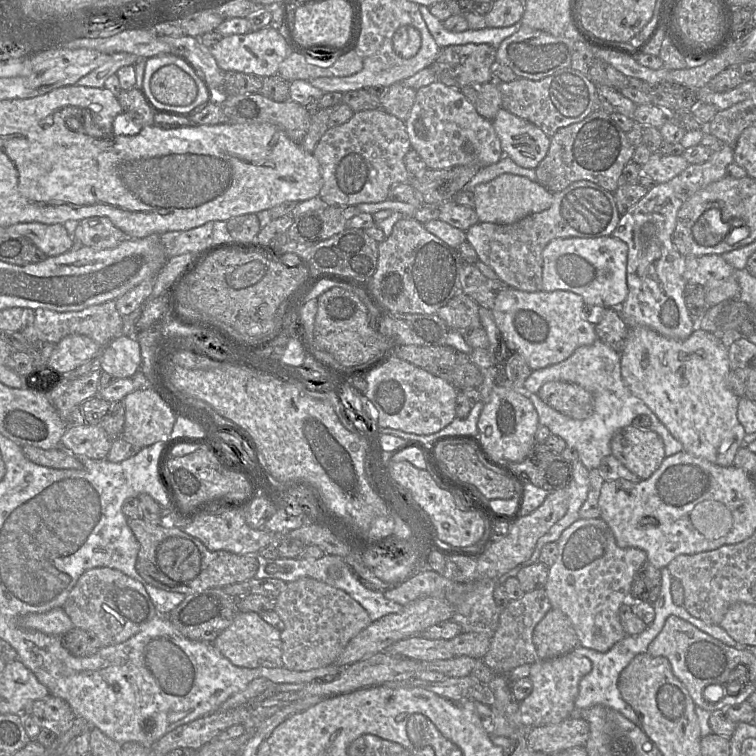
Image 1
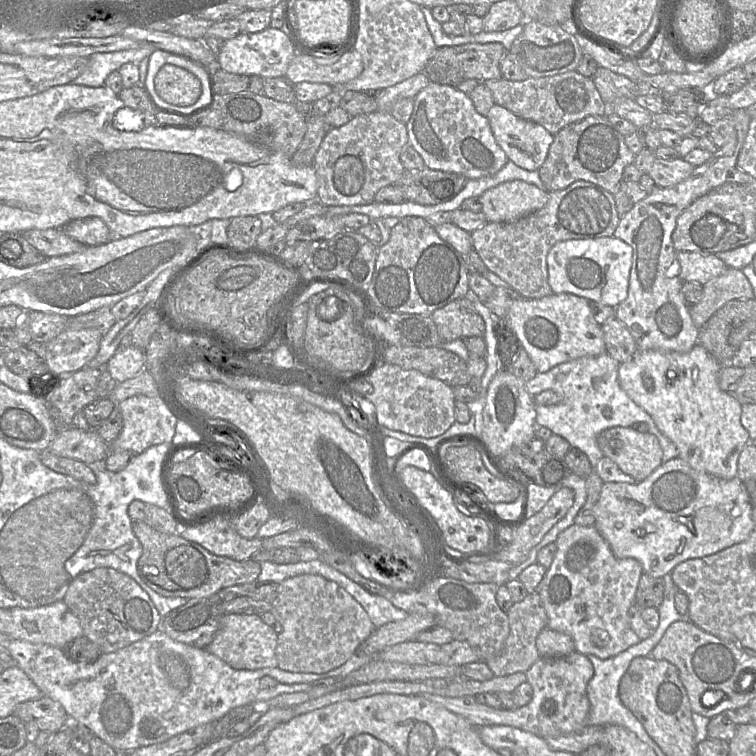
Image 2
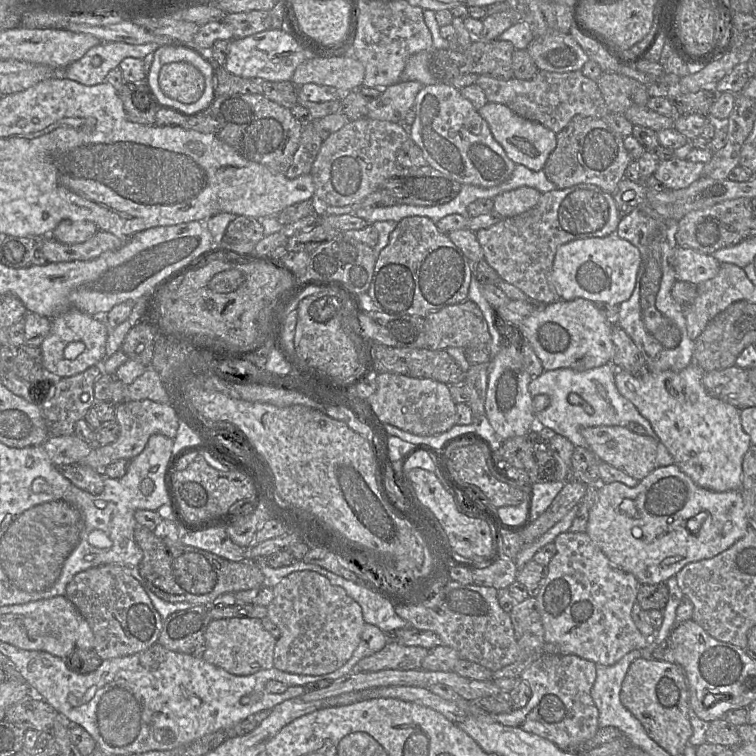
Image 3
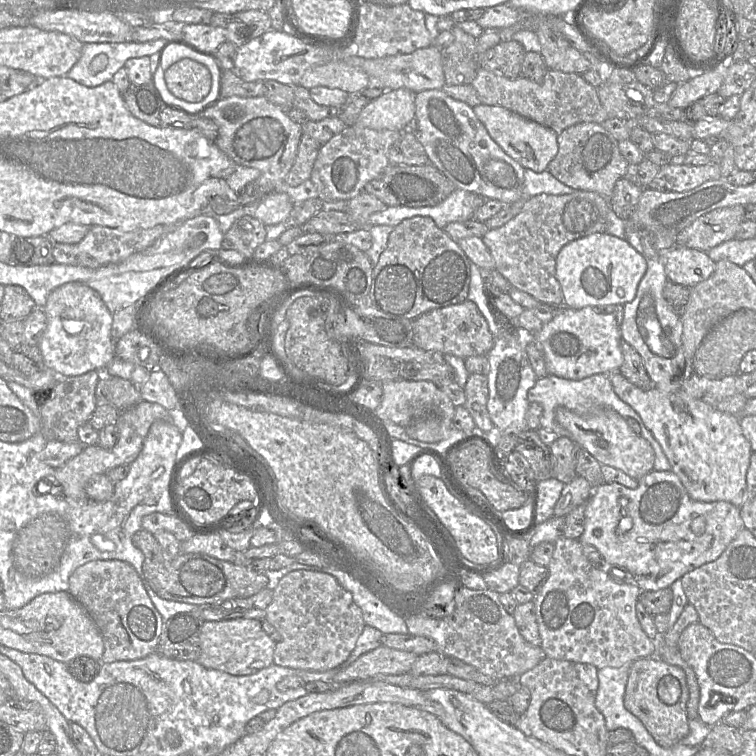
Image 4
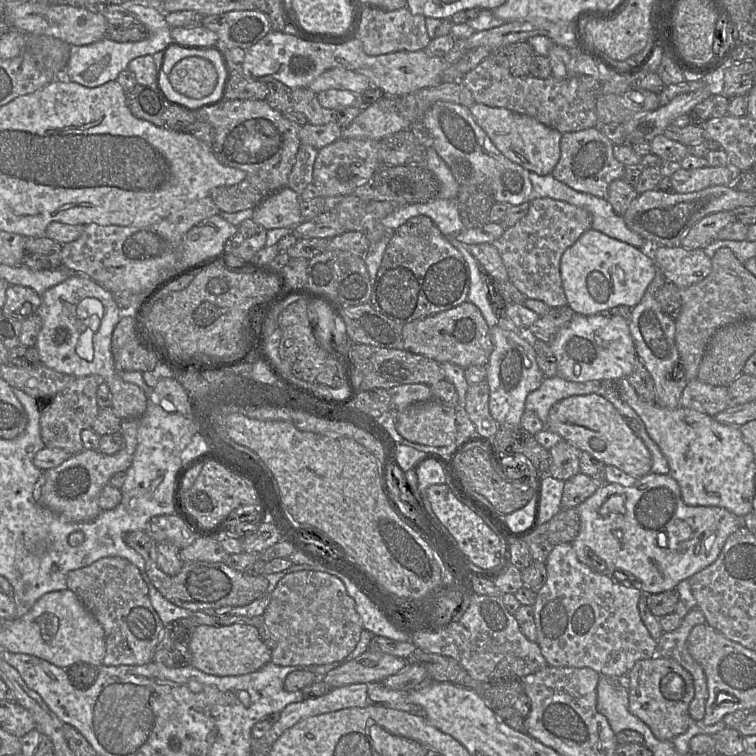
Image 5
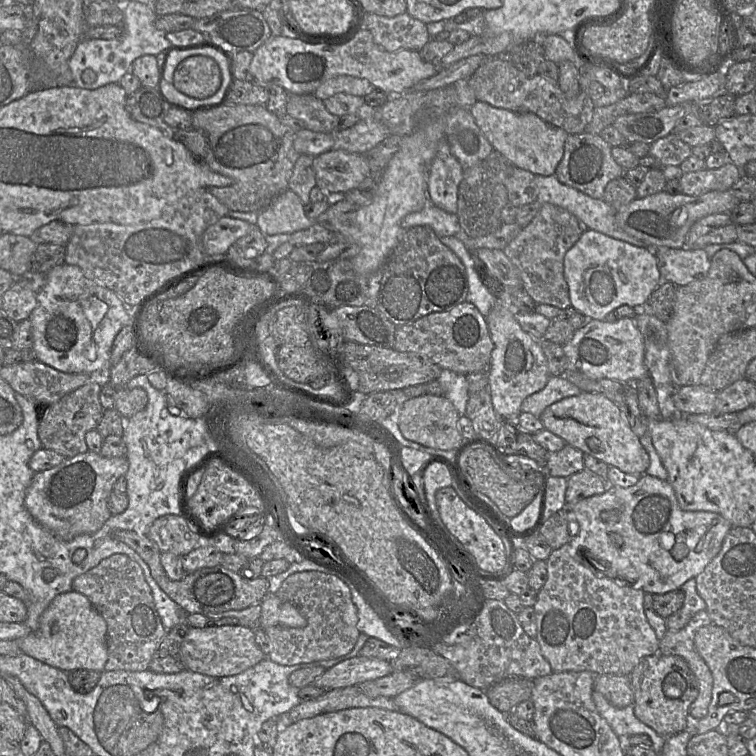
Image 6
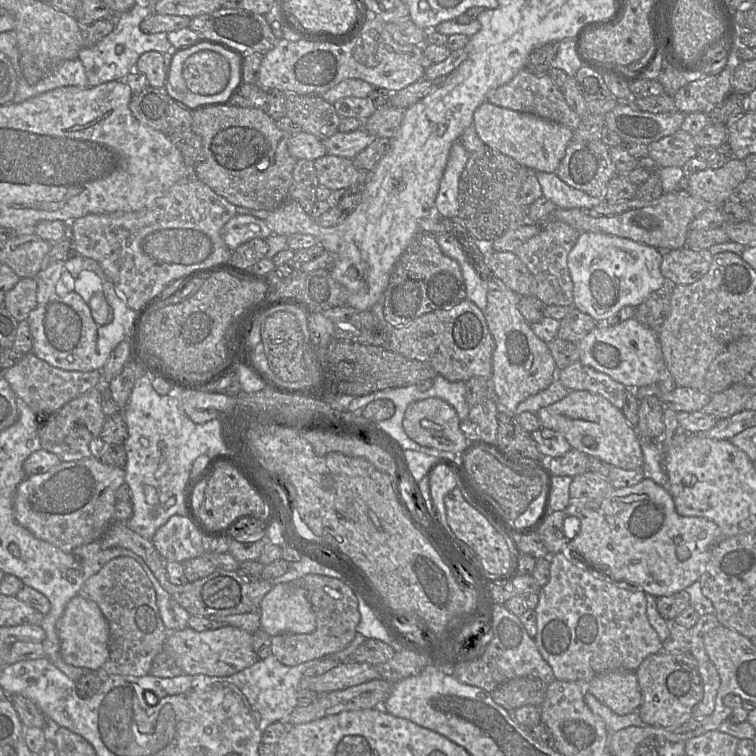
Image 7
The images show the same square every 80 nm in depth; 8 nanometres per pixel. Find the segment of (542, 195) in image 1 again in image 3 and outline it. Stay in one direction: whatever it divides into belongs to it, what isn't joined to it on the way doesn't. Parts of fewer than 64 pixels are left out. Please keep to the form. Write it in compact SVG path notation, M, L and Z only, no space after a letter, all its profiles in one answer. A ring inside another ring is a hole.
M528 186L506 191L493 199L493 211L500 214L503 219L514 217L535 207L541 195L537 189Z

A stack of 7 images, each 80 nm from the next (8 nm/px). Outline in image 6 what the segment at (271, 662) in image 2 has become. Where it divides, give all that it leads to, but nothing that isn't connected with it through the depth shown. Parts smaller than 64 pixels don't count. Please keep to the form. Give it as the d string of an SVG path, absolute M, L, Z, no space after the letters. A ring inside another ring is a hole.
M239 625L190 627L181 644L181 657L187 670L215 677L240 674L266 658L255 641L255 630Z

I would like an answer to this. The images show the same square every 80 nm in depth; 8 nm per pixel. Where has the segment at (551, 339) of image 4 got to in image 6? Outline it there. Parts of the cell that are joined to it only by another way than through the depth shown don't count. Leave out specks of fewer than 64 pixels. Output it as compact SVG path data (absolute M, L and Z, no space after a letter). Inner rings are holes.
M622 318L616 322L591 319L562 346L568 359L568 370L589 378L635 383L649 375L644 361L644 340L635 319Z

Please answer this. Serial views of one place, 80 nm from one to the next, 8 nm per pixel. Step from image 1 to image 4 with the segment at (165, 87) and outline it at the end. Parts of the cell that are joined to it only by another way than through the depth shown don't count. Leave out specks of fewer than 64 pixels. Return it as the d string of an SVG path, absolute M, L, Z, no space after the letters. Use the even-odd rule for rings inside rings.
M184 58L170 65L164 72L168 90L185 102L202 101L210 92L212 76L206 65Z

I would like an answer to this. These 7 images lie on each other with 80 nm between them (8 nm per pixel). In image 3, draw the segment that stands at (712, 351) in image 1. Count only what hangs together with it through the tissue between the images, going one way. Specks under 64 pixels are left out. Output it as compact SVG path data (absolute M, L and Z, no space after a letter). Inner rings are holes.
M691 363L685 369L647 372L641 376L633 376L625 370L617 369L615 384L619 393L631 401L640 414L646 418L660 441L668 449L674 463L699 487L715 492L741 490L742 461L751 444L750 436L744 432L740 409L709 395L703 385L704 372L699 366Z

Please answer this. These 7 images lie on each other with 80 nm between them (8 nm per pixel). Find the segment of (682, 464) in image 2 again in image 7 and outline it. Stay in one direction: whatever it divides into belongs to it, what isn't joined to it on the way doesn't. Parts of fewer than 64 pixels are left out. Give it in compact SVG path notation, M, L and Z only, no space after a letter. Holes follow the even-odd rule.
M647 478L631 487L614 488L597 509L588 508L585 501L570 499L563 513L565 519L577 517L580 520L579 532L561 549L568 560L575 555L585 566L591 563L600 567L605 581L632 592L643 590L656 598L684 591L699 581L721 535L720 528L708 519L677 514L668 489Z

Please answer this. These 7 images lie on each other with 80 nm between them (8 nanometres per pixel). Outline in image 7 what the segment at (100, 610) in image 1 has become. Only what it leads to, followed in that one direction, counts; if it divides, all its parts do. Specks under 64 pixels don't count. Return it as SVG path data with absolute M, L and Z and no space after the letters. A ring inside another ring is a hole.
M120 556L111 559L82 585L81 597L94 601L109 624L109 657L101 671L109 675L145 676L149 674L155 656L163 650L169 632L161 619L156 604L156 592L141 565L133 558Z

